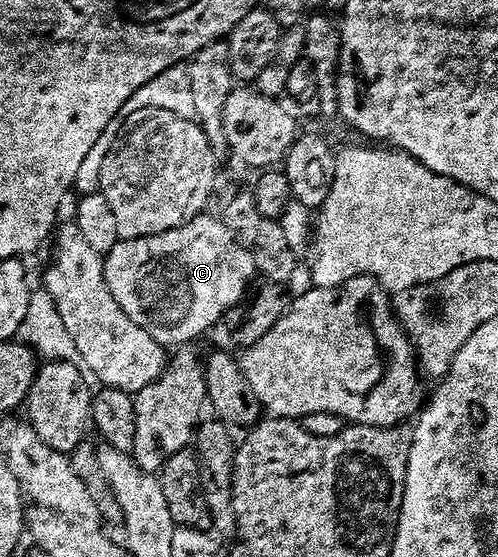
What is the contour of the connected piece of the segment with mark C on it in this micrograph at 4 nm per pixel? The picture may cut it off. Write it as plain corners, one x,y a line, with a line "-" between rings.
201,215
182,227
134,239
121,239
103,258
110,295
131,321
165,347
184,347
200,337
248,292
257,276
252,253
216,215

